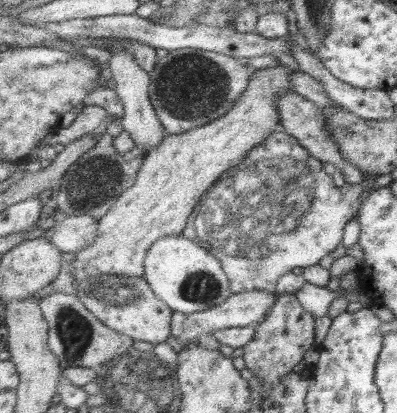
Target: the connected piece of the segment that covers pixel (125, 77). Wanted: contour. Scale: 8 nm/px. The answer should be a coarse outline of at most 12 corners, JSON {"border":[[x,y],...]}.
{"border":[[113,52],[108,75],[122,100],[123,129],[145,153],[169,135],[149,96],[150,74]]}

